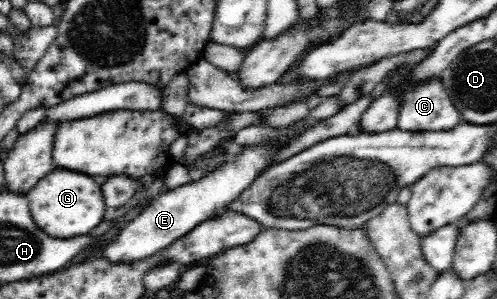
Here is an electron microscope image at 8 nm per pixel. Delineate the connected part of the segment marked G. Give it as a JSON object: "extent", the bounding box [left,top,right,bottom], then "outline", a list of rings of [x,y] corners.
{"extent":[27,167,106,239],"outline":[[[56,167],[51,173],[41,178],[27,193],[31,215],[37,226],[55,239],[71,239],[79,235],[88,235],[105,217],[106,203],[101,185],[95,183],[93,176],[78,171],[69,171]]]}

